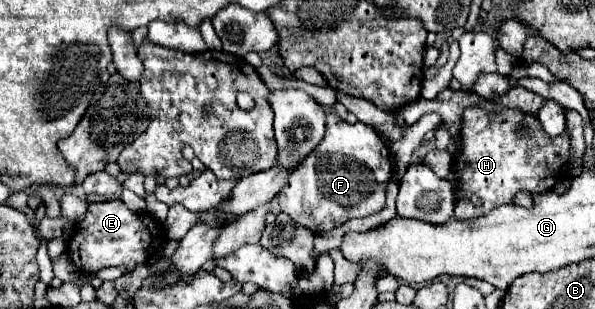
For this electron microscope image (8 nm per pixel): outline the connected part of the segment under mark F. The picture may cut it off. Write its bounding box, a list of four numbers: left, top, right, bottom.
[279,113,391,235]

